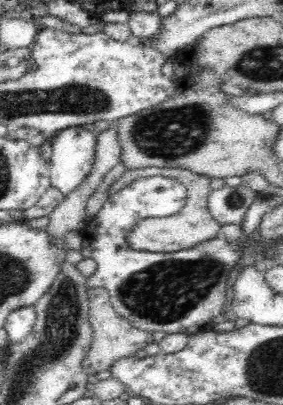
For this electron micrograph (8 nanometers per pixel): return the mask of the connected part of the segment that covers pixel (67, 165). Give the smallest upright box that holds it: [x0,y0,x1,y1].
[50,126,96,196]

